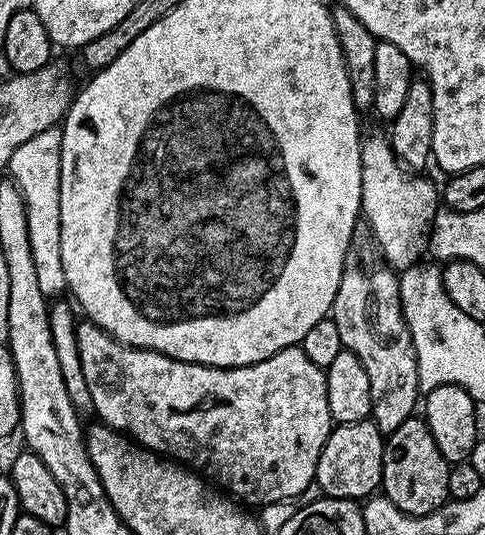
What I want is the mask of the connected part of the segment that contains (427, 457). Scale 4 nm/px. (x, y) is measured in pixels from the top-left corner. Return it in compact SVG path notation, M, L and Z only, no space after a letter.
M424 418L408 419L386 438L380 490L396 507L403 509L403 513L426 515L449 499L447 473L450 466L443 453L439 453L439 445L435 445L435 437L431 437Z

